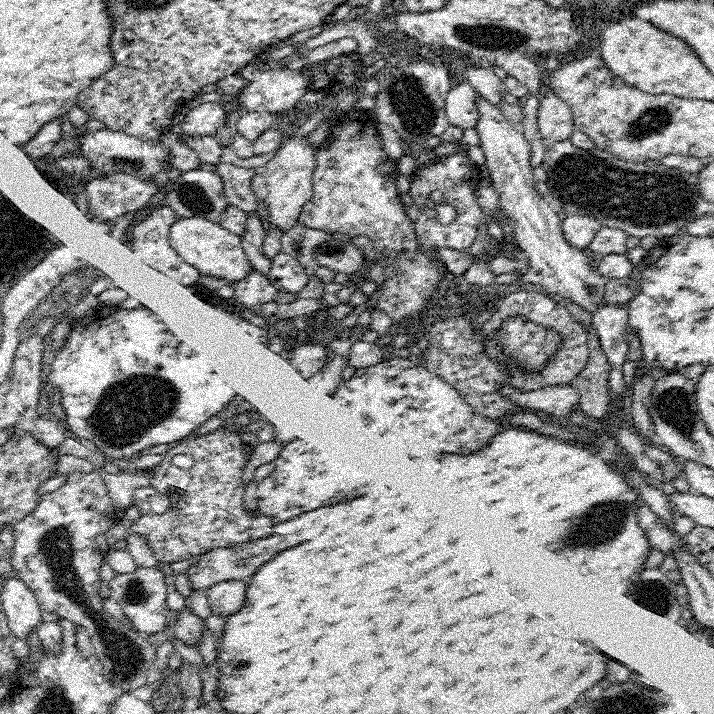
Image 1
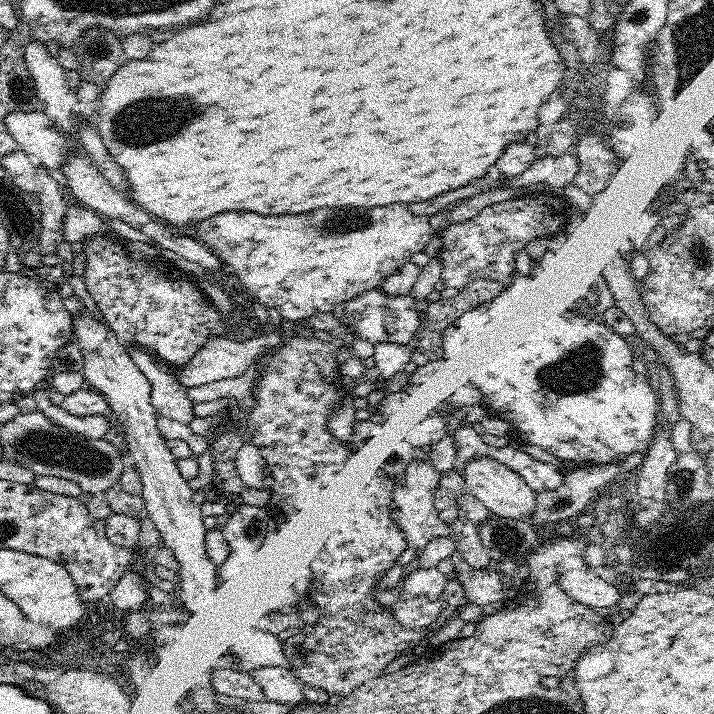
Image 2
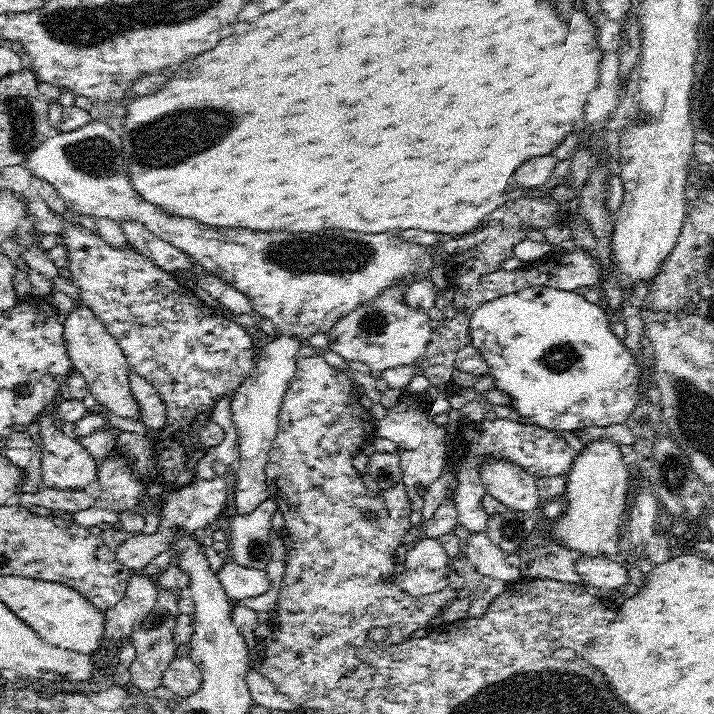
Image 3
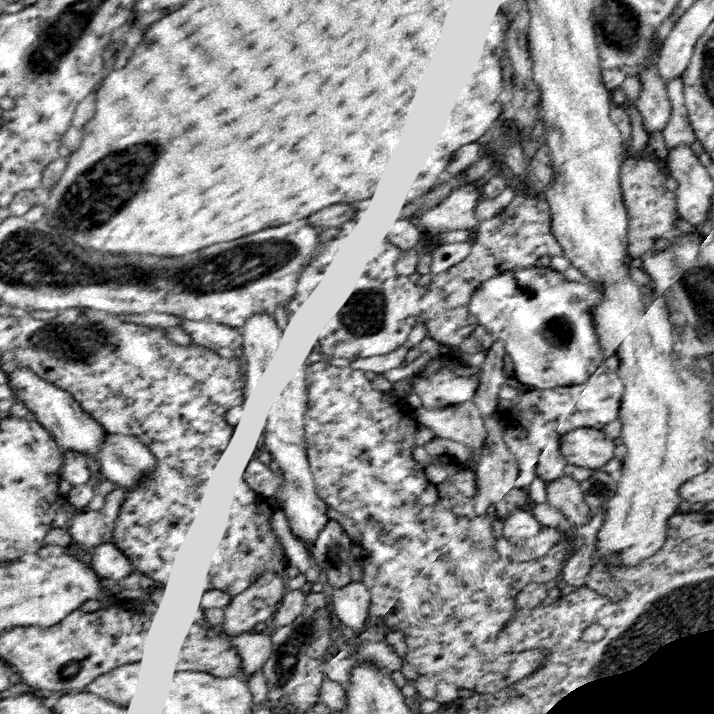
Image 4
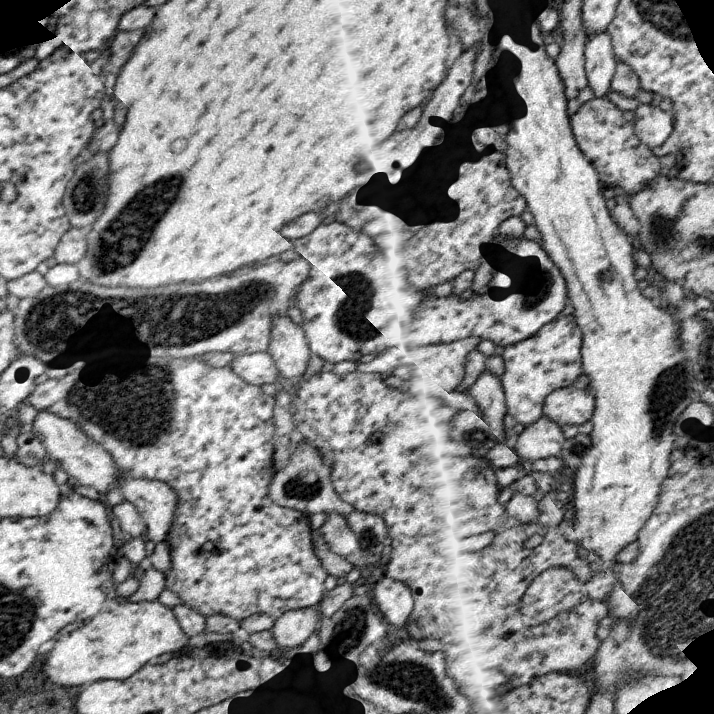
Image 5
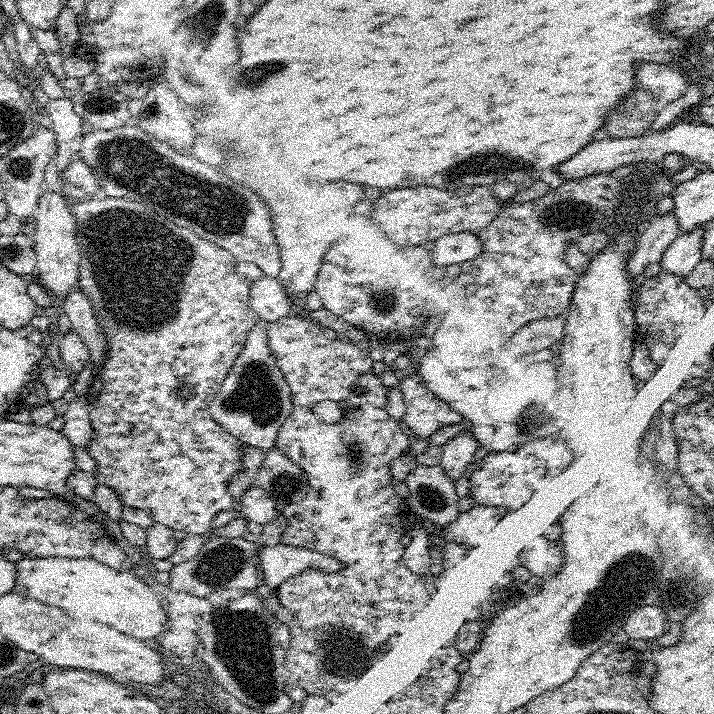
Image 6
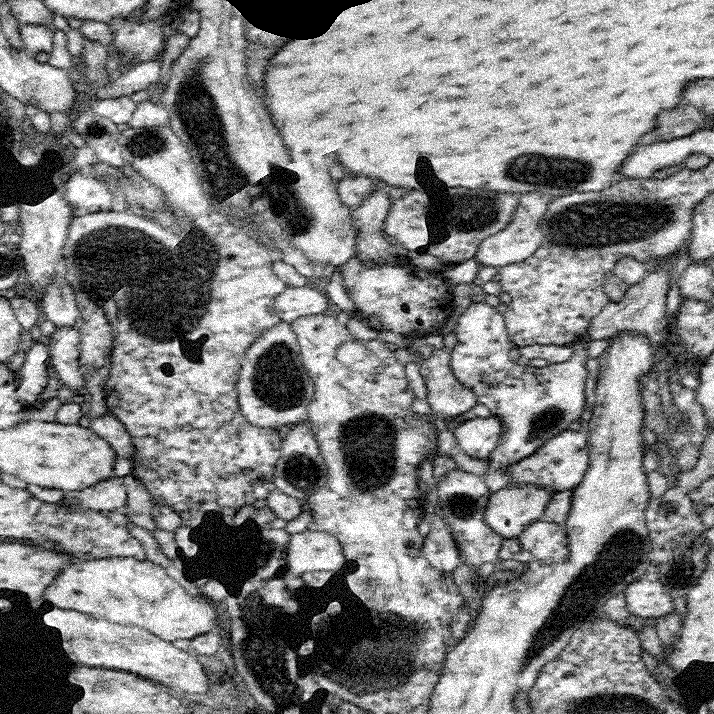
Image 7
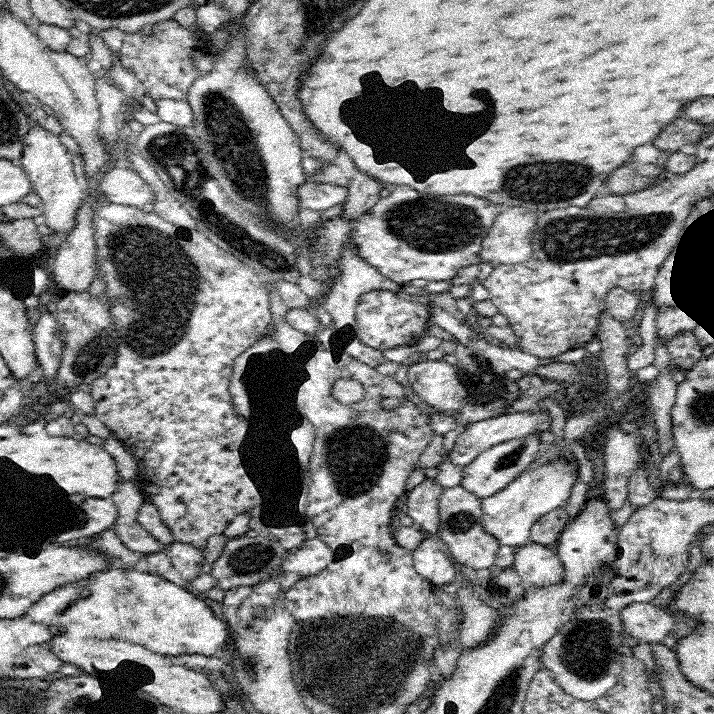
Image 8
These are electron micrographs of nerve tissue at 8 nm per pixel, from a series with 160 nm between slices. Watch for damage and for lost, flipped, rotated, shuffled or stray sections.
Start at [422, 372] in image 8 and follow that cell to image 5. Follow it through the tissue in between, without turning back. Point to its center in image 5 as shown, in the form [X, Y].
[441, 367]

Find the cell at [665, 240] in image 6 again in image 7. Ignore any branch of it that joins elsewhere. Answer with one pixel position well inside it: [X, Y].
[643, 309]

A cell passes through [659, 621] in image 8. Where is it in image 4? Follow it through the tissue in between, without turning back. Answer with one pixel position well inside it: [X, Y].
[708, 486]

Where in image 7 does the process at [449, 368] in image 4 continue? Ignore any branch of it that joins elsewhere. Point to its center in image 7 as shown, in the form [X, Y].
[535, 404]

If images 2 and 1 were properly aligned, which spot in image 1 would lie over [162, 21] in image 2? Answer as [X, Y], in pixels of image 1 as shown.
[590, 687]

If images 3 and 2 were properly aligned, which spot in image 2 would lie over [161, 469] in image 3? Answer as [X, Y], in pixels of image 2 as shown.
[155, 442]

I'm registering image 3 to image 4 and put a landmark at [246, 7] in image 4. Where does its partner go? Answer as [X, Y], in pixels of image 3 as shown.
[391, 6]

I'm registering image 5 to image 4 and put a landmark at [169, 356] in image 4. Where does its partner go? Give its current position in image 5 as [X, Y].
[204, 396]

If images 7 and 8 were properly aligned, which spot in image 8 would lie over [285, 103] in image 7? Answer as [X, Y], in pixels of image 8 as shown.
[300, 92]

